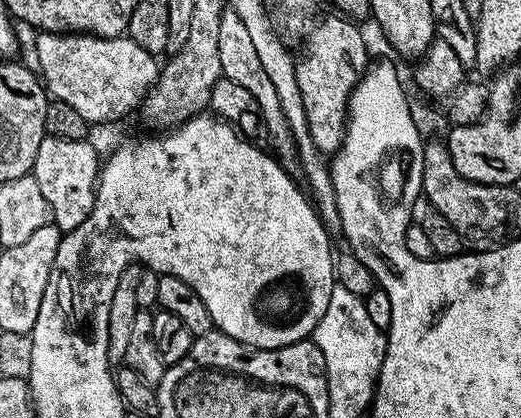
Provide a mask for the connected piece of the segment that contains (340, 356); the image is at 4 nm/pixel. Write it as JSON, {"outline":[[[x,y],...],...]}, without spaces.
{"outline":[[[336,283],[331,290],[331,302],[327,302],[327,314],[323,314],[323,318],[318,322],[311,339],[314,344],[319,346],[319,350],[323,354],[325,381],[330,394],[337,394],[337,392],[366,392],[366,394],[372,394],[376,392],[377,379],[381,373],[383,358],[385,357],[387,336],[384,331],[371,322],[370,315],[367,314],[367,306],[362,297],[351,294],[341,284]]]}

